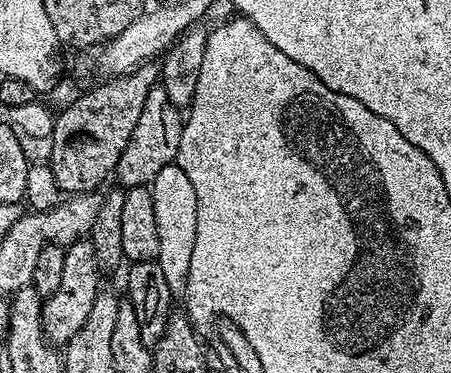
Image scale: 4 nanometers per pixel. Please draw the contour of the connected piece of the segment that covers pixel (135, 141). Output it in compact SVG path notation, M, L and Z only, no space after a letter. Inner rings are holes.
M159 86L152 88L146 98L146 106L142 106L138 126L134 126L134 134L130 134L130 142L126 142L126 150L122 150L122 158L118 158L115 179L120 179L125 189L139 184L151 185L158 172L175 161L176 151L180 145L181 127L181 109L175 108L170 98L166 98L164 88Z

